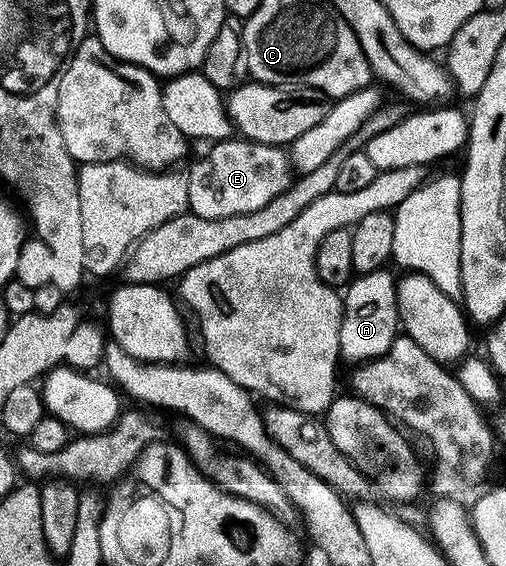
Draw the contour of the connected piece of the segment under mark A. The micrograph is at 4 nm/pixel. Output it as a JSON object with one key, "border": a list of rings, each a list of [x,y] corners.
{"border":[[[380,269],[378,271],[371,271],[370,274],[366,275],[357,275],[348,285],[345,289],[345,292],[343,293],[342,299],[344,302],[344,310],[343,310],[343,320],[342,320],[342,328],[339,331],[339,348],[340,348],[340,354],[341,357],[347,361],[350,360],[352,364],[357,363],[364,363],[367,360],[374,360],[378,357],[380,357],[382,354],[386,352],[390,348],[390,346],[393,344],[393,342],[396,340],[397,335],[399,333],[400,327],[399,327],[399,312],[397,310],[397,292],[396,292],[396,281],[395,275],[390,274],[391,271],[389,269]]]}

